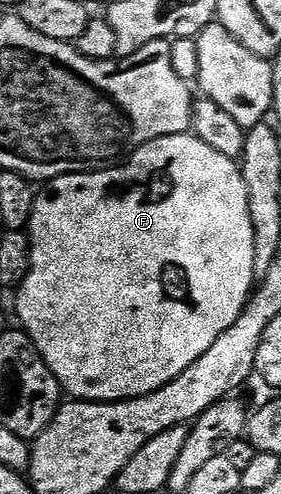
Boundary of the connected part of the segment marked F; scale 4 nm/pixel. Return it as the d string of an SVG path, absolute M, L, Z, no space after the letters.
M193 133L173 134L152 140L135 150L125 160L105 170L91 170L84 174L65 174L49 179L46 191L34 200L34 211L30 217L28 237L30 239L30 271L16 291L18 318L21 329L33 340L40 356L56 376L58 385L71 399L83 402L126 402L164 388L188 364L200 360L216 336L242 315L242 309L250 301L256 286L254 276L254 233L252 216L248 204L248 188L244 184L239 163L210 148L204 140Z

